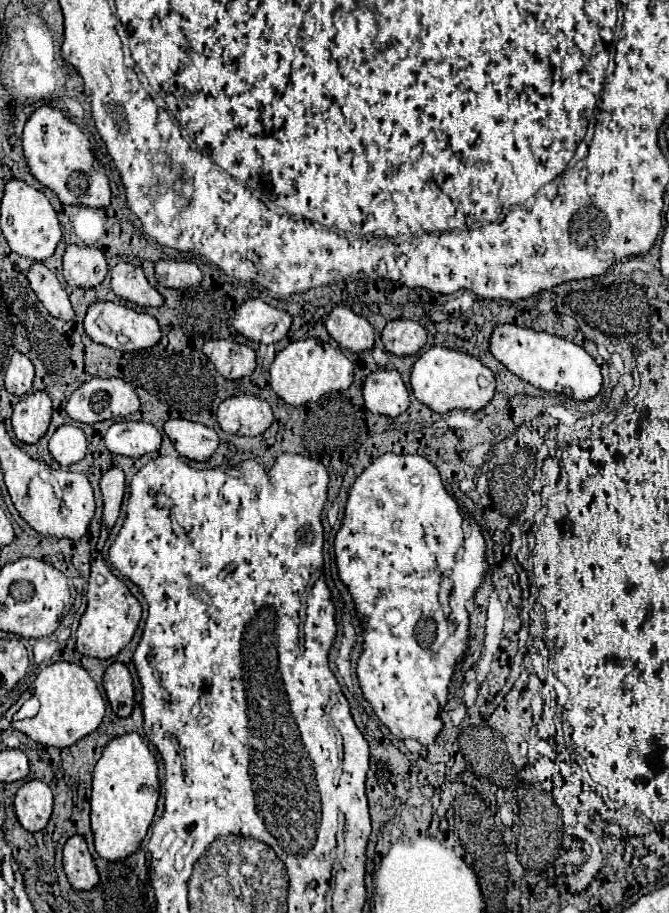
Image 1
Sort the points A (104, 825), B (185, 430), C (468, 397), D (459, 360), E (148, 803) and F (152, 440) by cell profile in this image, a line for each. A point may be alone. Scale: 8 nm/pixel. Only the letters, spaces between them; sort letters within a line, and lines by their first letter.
A E
B
C D
F

